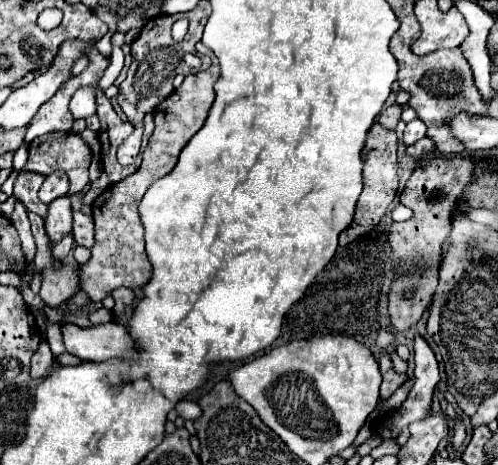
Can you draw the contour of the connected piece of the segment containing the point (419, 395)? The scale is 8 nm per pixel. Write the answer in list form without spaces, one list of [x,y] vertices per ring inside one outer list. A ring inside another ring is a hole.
[[[416,337],[414,343],[414,361],[416,369],[410,395],[396,413],[392,413],[386,421],[382,421],[382,425],[378,425],[378,435],[382,439],[396,437],[410,423],[424,421],[428,415],[432,415],[432,395],[440,381],[438,361],[422,337]]]

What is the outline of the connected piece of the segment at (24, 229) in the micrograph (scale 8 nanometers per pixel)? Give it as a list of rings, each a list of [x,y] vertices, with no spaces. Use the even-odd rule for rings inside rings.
[[[18,199],[10,220],[18,232],[26,261],[28,263],[33,262],[36,254],[36,245],[31,231],[31,225],[26,213],[26,208]]]

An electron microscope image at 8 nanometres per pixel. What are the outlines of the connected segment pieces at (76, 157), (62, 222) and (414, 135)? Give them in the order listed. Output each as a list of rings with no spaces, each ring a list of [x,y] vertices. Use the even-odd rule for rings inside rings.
[[[56,131],[56,133],[48,133],[48,135],[42,135],[42,137],[36,137],[30,143],[30,157],[28,157],[28,163],[24,165],[24,169],[30,169],[30,171],[42,173],[42,175],[50,175],[54,171],[64,171],[68,175],[68,179],[70,179],[70,195],[78,195],[90,183],[88,181],[90,161],[92,161],[92,151],[82,141],[80,133]]]
[[[58,197],[48,207],[46,221],[46,233],[52,241],[60,241],[64,235],[72,231],[72,205],[70,197]]]
[[[414,119],[414,121],[410,121],[408,125],[406,125],[406,129],[404,129],[404,145],[406,147],[410,147],[410,145],[414,145],[416,141],[420,141],[420,139],[424,139],[426,137],[426,125],[420,121],[420,119]]]

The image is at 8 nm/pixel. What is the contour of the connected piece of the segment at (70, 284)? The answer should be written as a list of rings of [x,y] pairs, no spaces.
[[[58,265],[56,269],[46,269],[42,273],[40,297],[52,309],[58,309],[64,301],[68,301],[76,291],[76,275],[80,265]]]

